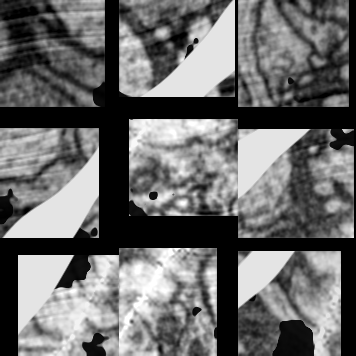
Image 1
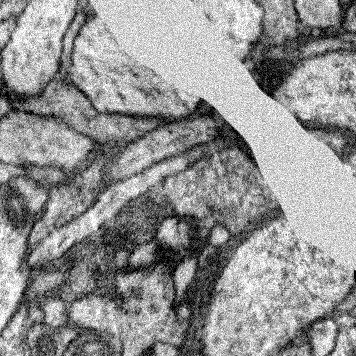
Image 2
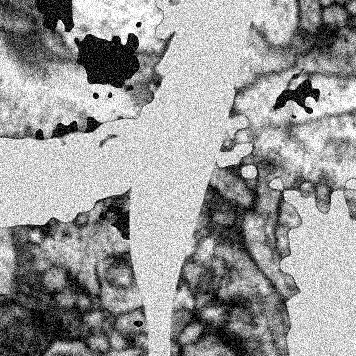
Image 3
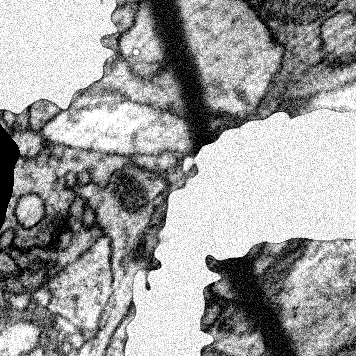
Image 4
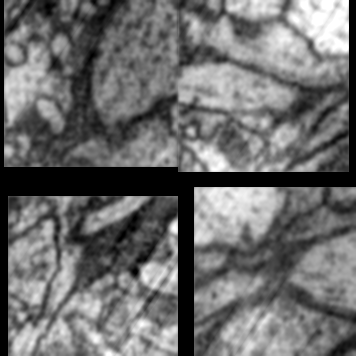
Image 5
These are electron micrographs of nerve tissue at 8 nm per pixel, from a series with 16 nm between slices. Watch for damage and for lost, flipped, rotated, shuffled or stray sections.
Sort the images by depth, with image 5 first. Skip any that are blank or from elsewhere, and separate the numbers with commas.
5, 4, 3, 2, 1

